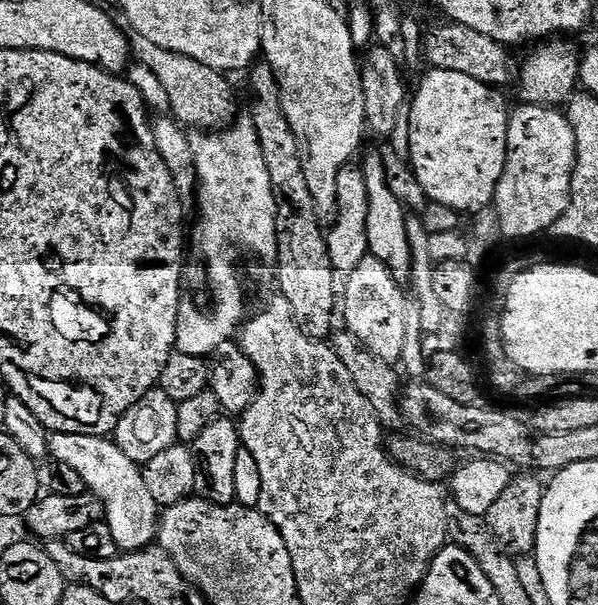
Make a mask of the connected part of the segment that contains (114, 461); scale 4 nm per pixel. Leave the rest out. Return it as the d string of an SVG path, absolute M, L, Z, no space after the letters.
M55 432L50 436L50 456L57 463L72 466L72 470L84 478L87 489L102 503L104 523L112 530L118 549L122 552L141 552L157 541L160 505L144 483L142 468L128 458L128 454L124 454L113 439Z

